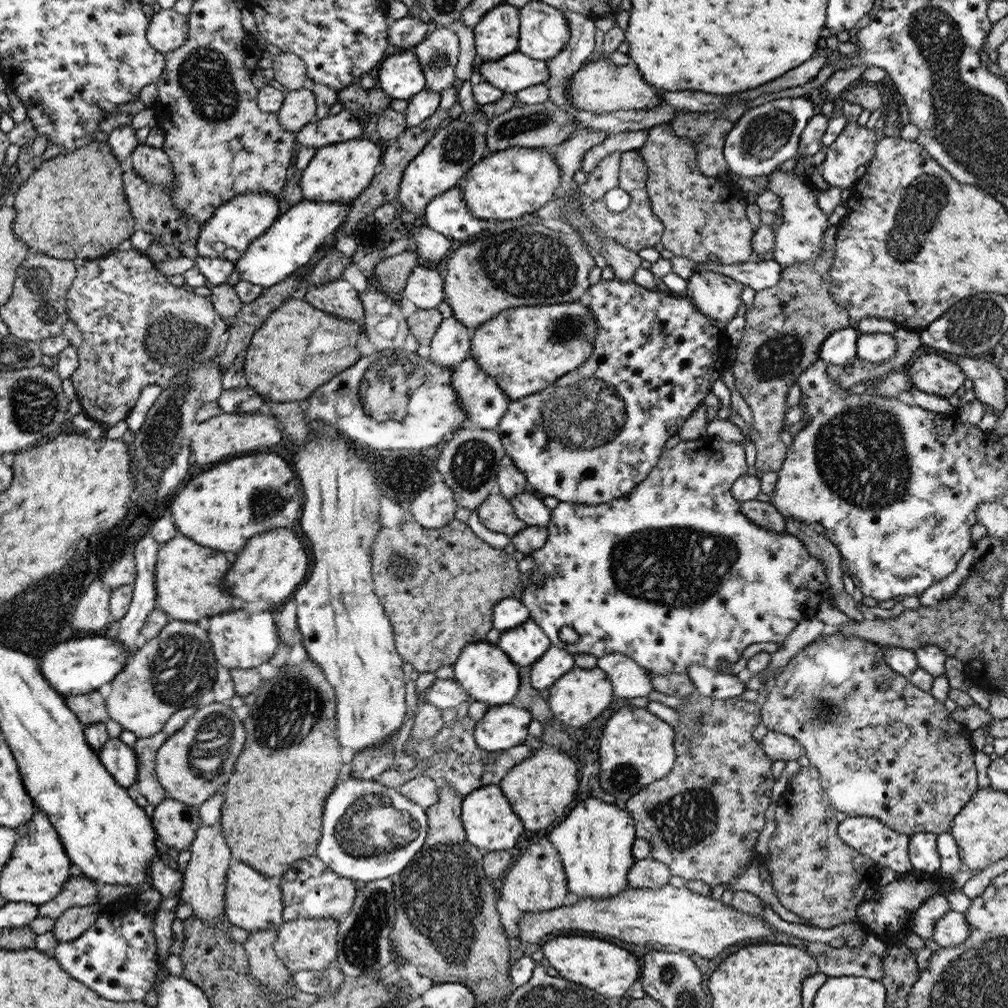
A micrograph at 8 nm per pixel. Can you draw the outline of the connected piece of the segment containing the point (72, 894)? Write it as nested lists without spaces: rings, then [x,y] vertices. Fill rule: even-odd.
[[[72,876],[56,899],[49,903],[39,905],[40,916],[46,916],[56,920],[64,911],[72,907],[84,907],[98,903],[100,884],[92,878],[84,876]]]

